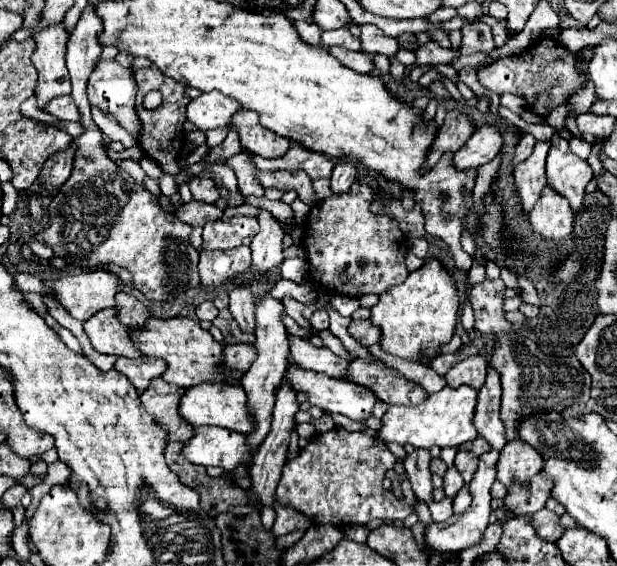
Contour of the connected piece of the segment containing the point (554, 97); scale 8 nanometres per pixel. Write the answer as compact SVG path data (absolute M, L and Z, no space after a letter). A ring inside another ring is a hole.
M537 39L523 55L511 55L483 67L477 73L481 85L495 93L517 93L527 101L527 109L537 115L549 115L559 103L565 103L583 83L585 75L577 69L577 55L559 45L555 39Z

